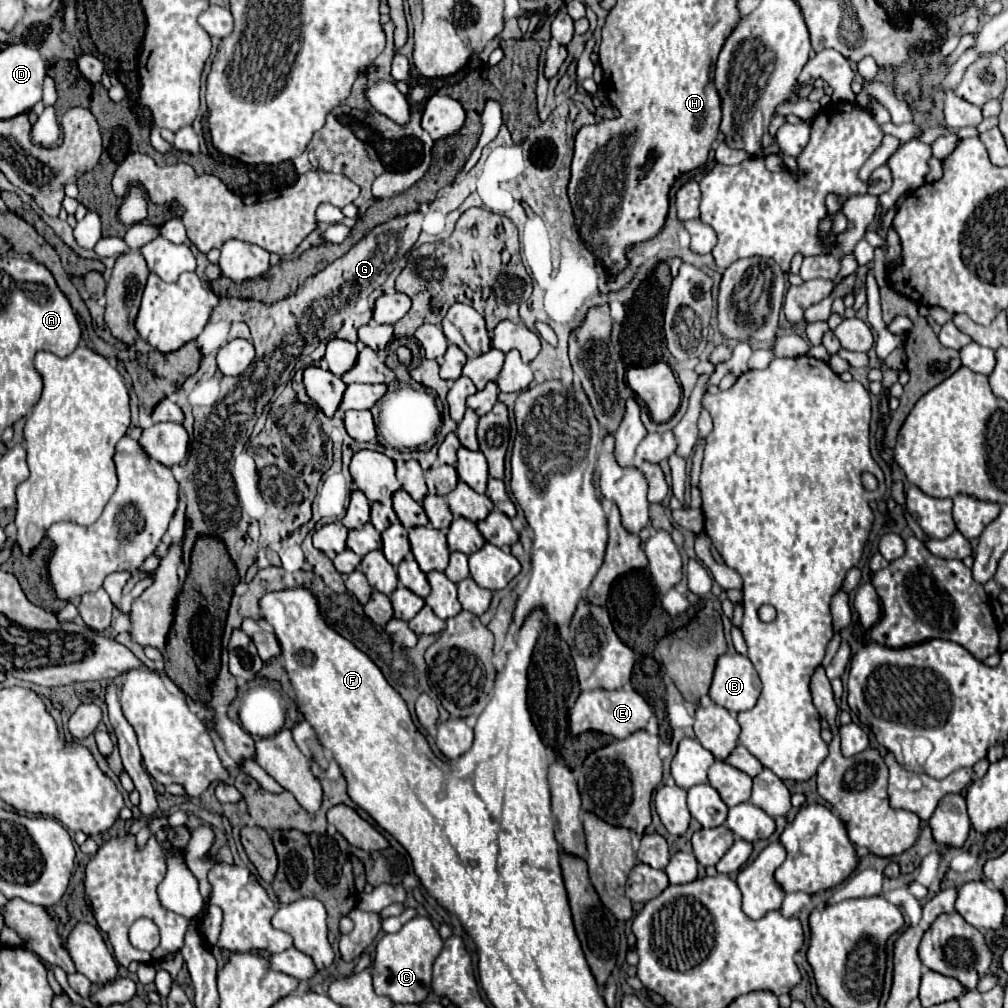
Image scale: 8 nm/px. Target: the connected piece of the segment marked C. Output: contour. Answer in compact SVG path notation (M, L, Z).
M416 916L406 922L396 934L384 934L376 944L372 962L374 990L390 998L394 1004L422 1004L430 994L432 964L442 950L442 940L426 916Z

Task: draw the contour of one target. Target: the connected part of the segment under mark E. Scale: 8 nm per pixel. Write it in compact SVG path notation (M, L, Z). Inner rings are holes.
M622 688L618 692L606 692L606 690L582 692L570 712L570 730L574 736L580 736L586 730L592 730L592 732L608 734L608 736L614 736L616 740L622 740L638 730L644 730L650 716L652 716L652 710L648 702L632 688Z

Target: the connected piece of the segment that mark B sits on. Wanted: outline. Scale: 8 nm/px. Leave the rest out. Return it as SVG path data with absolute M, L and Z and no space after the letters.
M724 654L718 658L712 688L708 692L714 704L726 708L732 714L740 714L754 708L760 690L760 678L748 656Z

